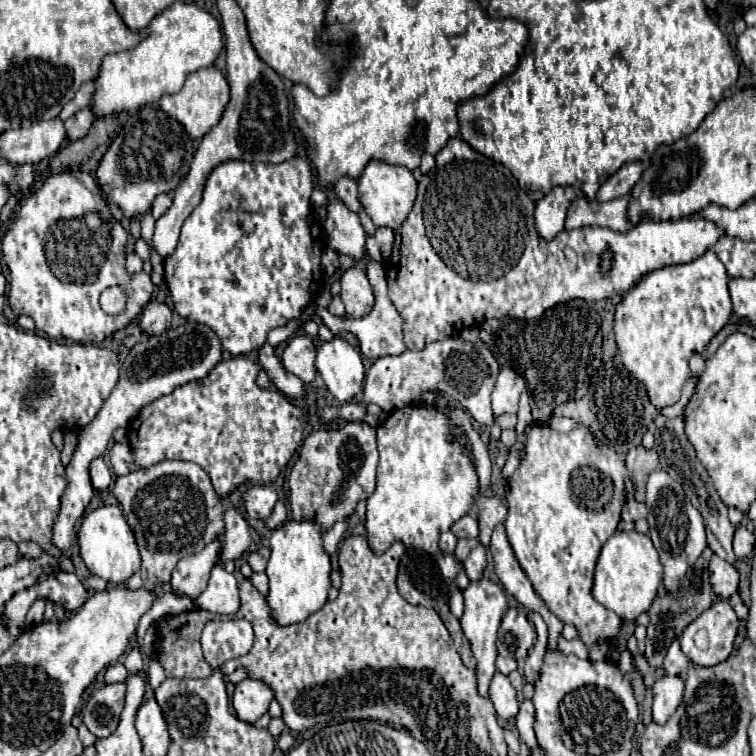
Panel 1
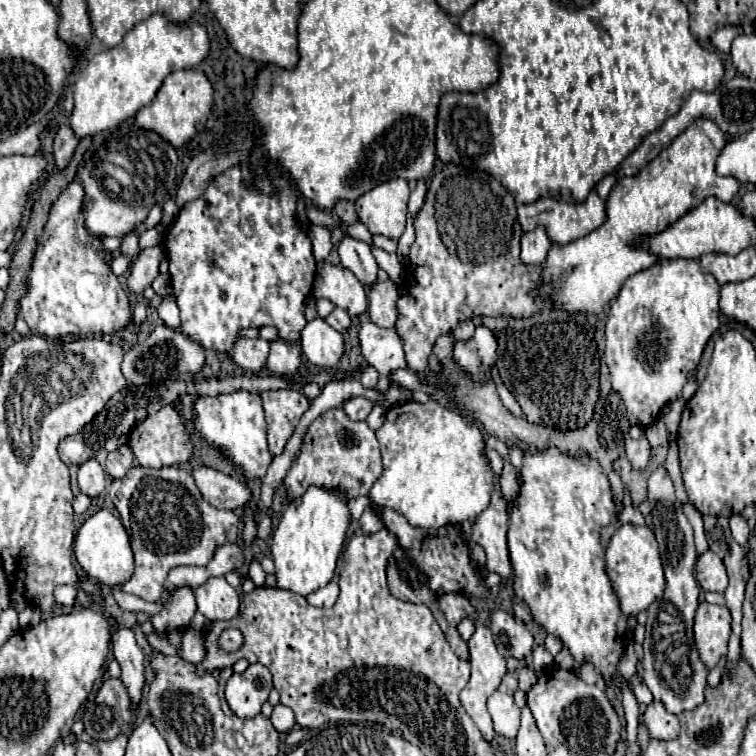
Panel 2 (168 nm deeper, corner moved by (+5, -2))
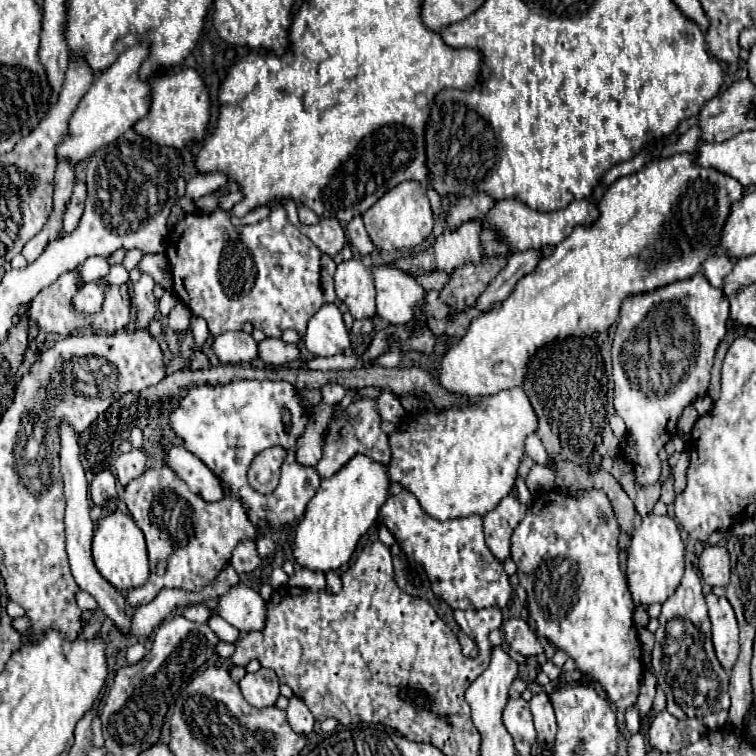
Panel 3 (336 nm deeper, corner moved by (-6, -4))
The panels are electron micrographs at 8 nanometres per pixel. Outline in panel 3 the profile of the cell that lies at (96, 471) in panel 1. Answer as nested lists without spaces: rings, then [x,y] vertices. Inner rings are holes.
[[[103,469],[101,473],[97,473],[89,485],[89,493],[91,493],[91,499],[95,505],[103,505],[111,497],[115,497],[117,489],[115,489],[113,473],[109,469]]]

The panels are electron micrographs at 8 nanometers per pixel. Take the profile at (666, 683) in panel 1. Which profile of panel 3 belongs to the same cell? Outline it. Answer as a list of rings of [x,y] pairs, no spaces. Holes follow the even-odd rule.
[[[661,711],[651,721],[649,743],[661,753],[671,753],[699,741],[703,733],[705,726],[700,719],[694,717],[681,720],[673,717],[669,711]]]

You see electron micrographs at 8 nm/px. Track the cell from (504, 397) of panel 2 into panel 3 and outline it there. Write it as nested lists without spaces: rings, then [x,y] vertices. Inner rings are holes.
[[[531,433],[527,439],[525,439],[525,453],[539,465],[545,465],[549,461],[549,455],[543,447],[543,443],[539,443],[539,437],[537,433]]]

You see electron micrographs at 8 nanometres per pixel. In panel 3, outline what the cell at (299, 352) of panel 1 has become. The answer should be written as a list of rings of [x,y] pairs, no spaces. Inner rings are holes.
[[[267,337],[265,341],[259,343],[259,357],[267,365],[281,367],[281,365],[289,365],[291,361],[299,359],[301,353],[299,353],[299,347],[297,345],[289,345],[285,341],[281,341],[281,339]]]

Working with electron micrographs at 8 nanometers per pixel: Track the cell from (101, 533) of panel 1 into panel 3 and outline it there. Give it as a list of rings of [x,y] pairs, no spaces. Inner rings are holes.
[[[115,511],[97,521],[93,535],[93,561],[99,573],[119,591],[141,587],[147,581],[149,561],[147,561],[145,539],[141,529],[135,525],[135,521],[129,515]]]

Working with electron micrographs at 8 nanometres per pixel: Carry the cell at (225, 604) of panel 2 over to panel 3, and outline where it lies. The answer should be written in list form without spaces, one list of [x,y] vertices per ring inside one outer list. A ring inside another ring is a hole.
[[[235,585],[217,599],[217,615],[241,633],[259,631],[265,623],[265,601],[247,585]]]

